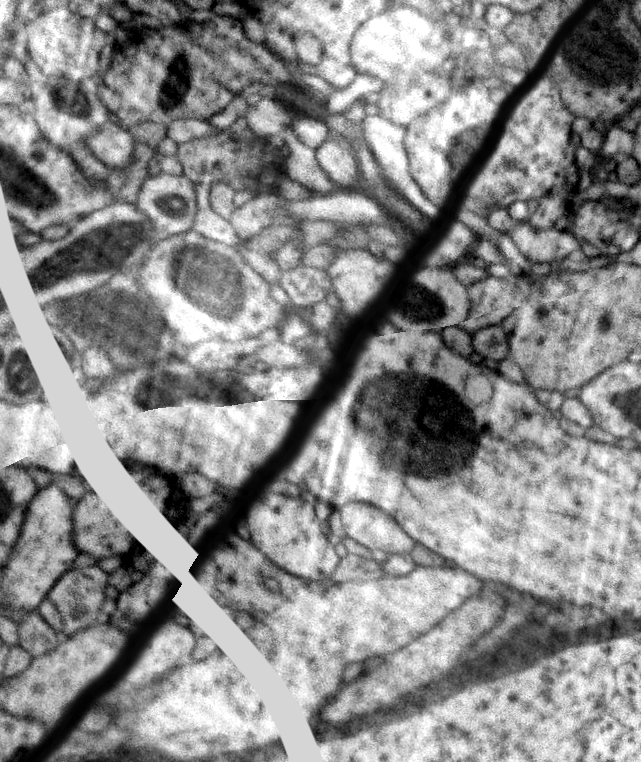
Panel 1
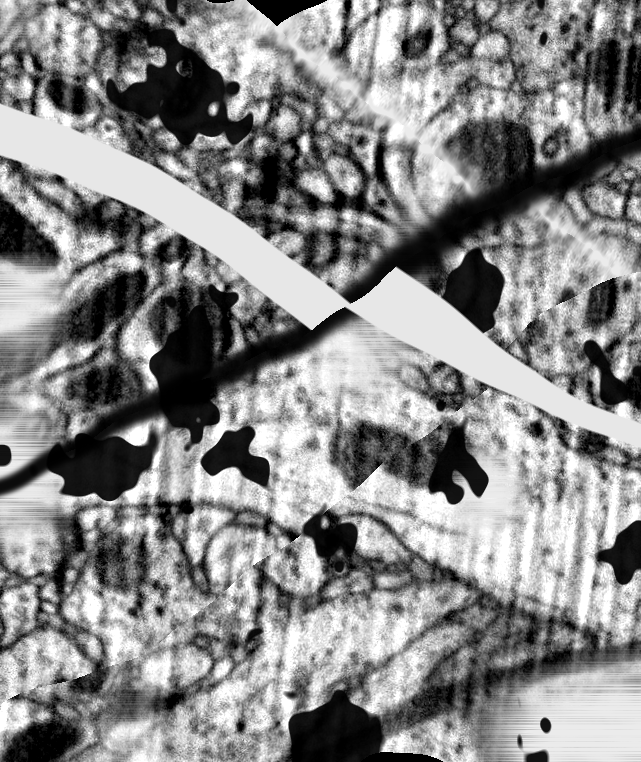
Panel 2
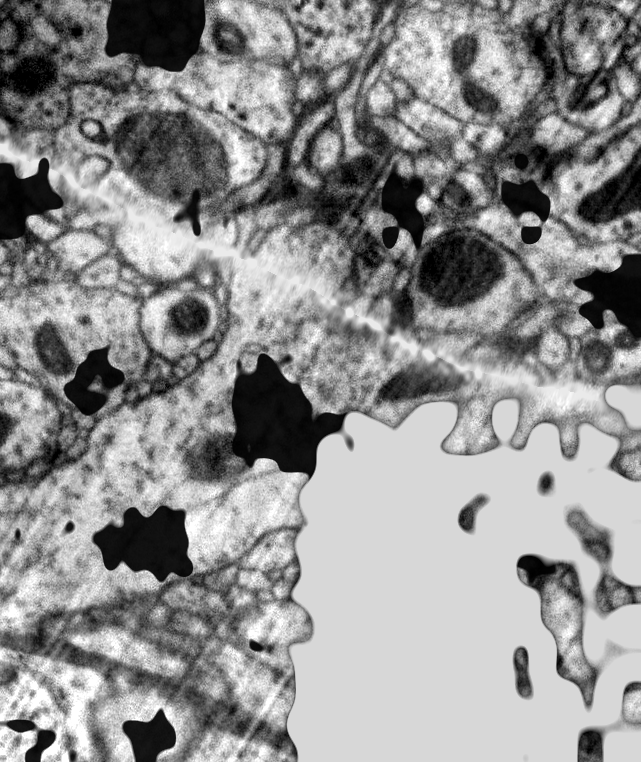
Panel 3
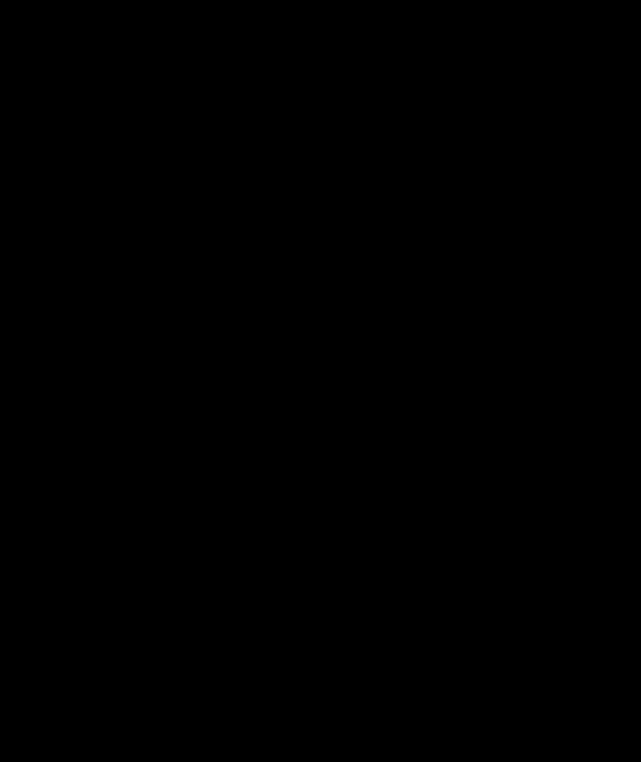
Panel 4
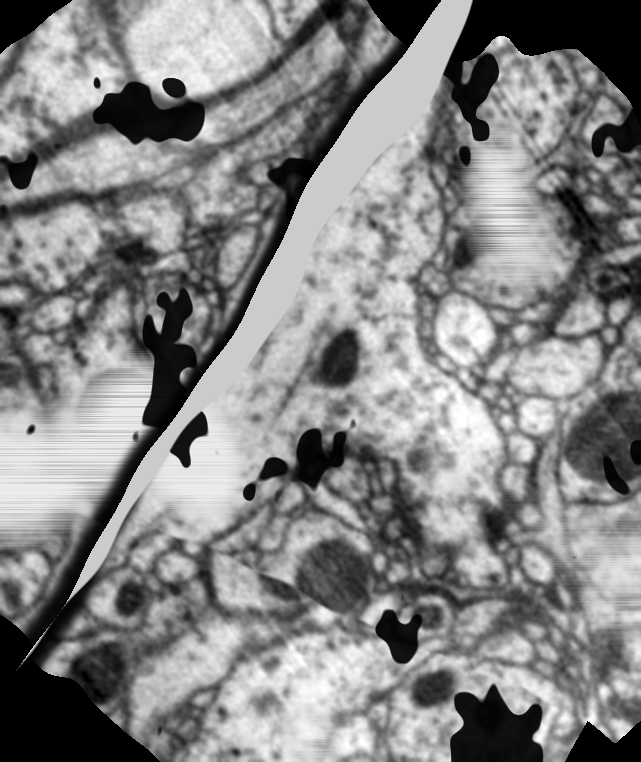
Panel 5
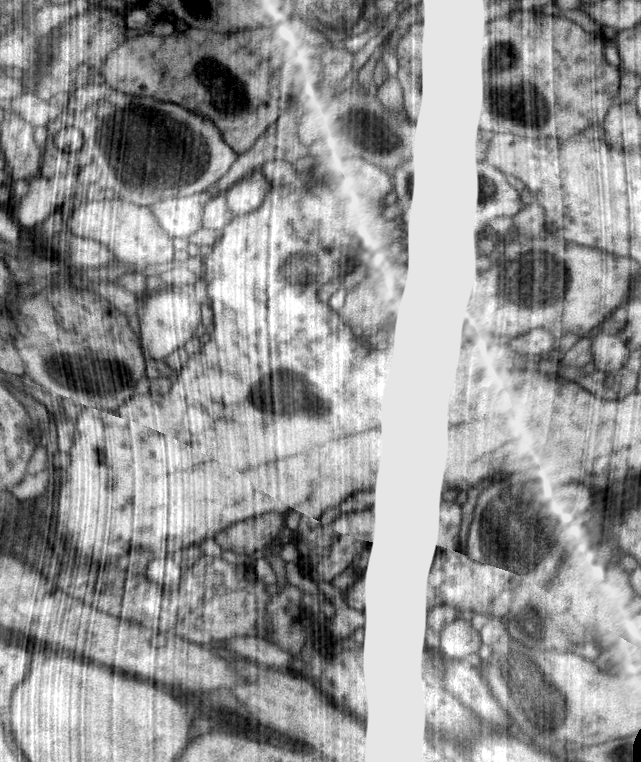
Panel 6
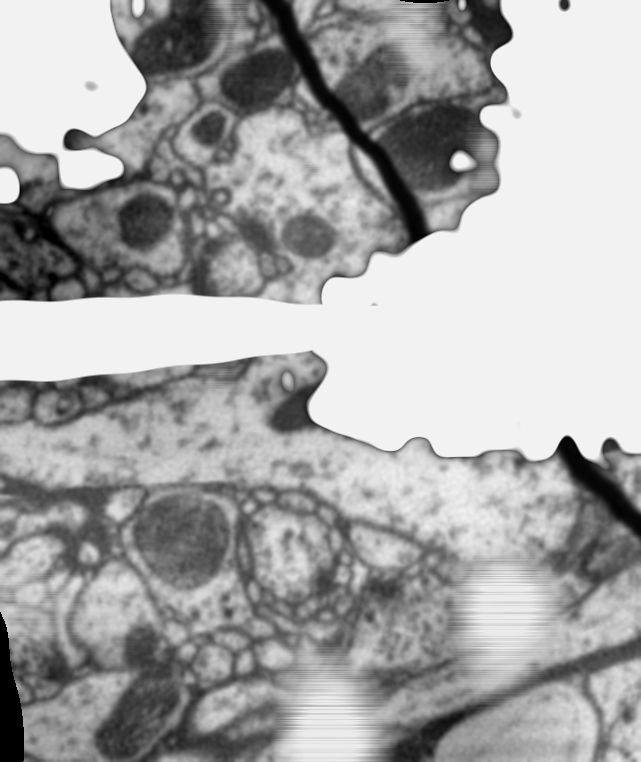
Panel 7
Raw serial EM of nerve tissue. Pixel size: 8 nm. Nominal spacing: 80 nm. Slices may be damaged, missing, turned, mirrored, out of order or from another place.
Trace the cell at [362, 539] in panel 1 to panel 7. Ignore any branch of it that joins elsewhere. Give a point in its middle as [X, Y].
[386, 551]

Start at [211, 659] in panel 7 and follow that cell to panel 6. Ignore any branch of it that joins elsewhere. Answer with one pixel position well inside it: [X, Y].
[456, 639]

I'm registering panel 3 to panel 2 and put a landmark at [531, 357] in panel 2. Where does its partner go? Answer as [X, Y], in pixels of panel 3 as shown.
[119, 397]

